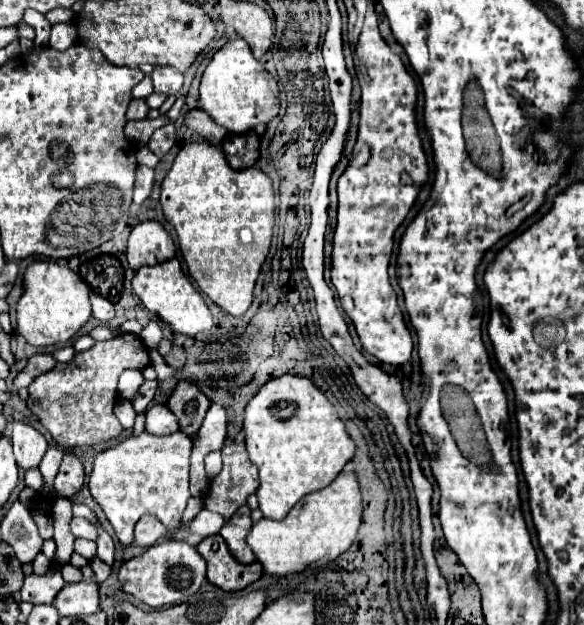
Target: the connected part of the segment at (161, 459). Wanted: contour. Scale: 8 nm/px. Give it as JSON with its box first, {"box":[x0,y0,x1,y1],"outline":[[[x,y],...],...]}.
{"box":[90,431,192,545],"outline":[[[142,431],[140,435],[126,435],[122,441],[96,455],[90,475],[90,491],[104,509],[122,545],[130,545],[134,541],[134,525],[142,515],[156,515],[170,533],[178,531],[182,513],[190,499],[190,453],[192,439],[186,433],[158,437]]]}

